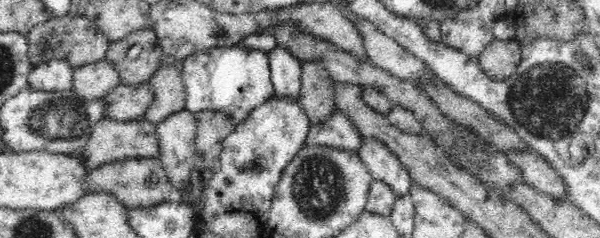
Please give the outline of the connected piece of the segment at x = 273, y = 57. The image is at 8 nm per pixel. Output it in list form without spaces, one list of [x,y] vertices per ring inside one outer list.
[[[280,46],[274,47],[267,54],[275,95],[296,101],[301,88],[301,61]]]

